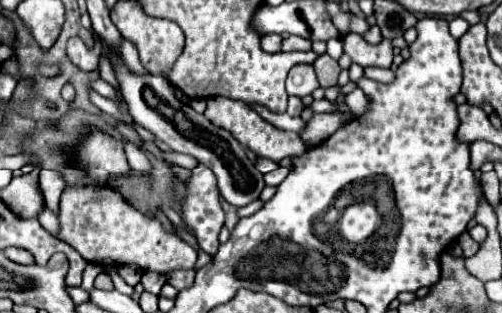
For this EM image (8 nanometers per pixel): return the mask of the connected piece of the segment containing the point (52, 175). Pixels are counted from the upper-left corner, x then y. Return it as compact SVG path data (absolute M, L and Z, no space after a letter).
M42 169L42 171L40 171L40 187L42 187L42 191L44 191L46 207L48 207L54 215L58 215L58 211L60 211L58 201L60 201L60 195L62 195L64 187L66 187L64 181L62 181L62 177L60 177L60 173Z

